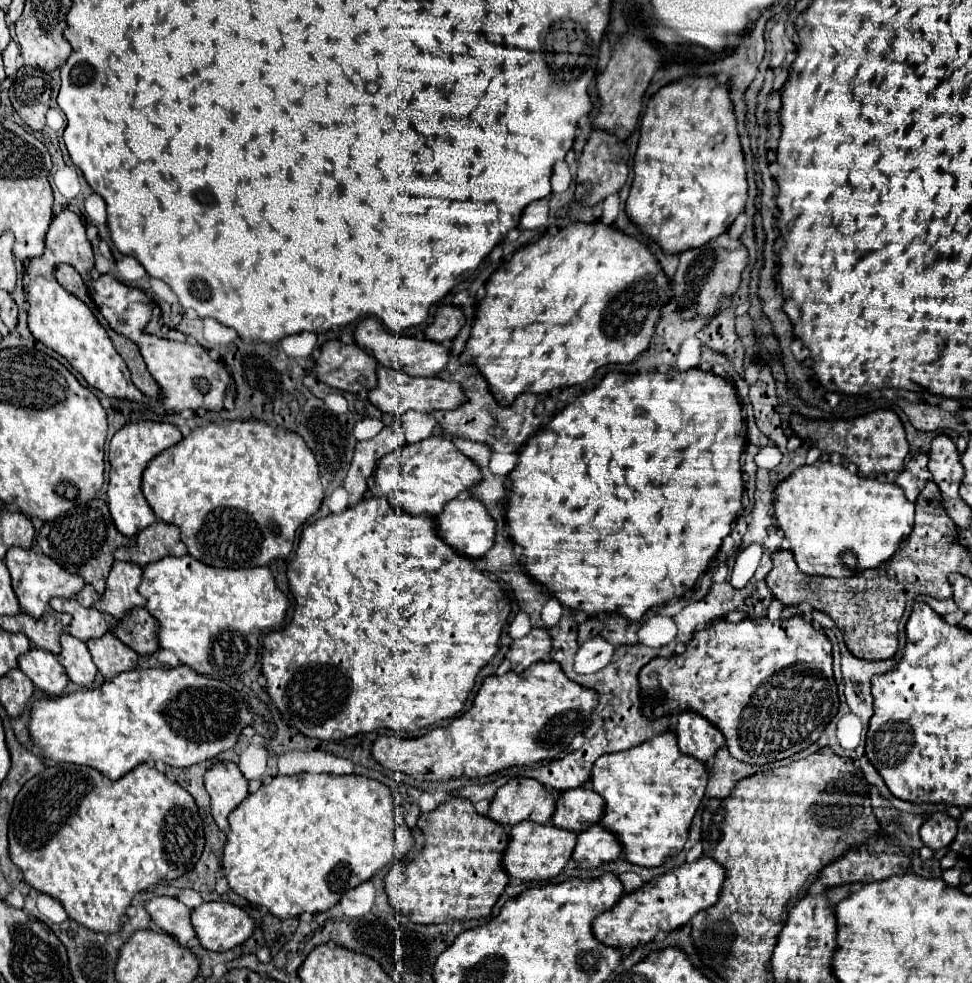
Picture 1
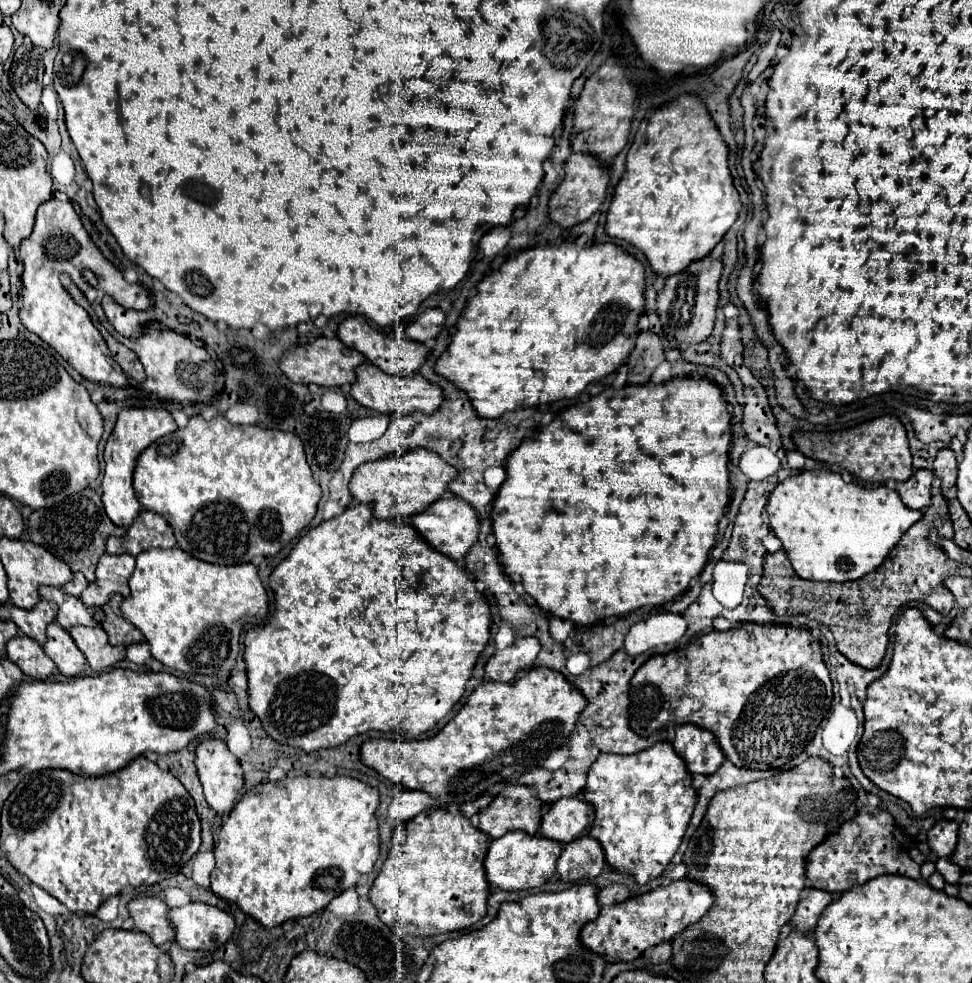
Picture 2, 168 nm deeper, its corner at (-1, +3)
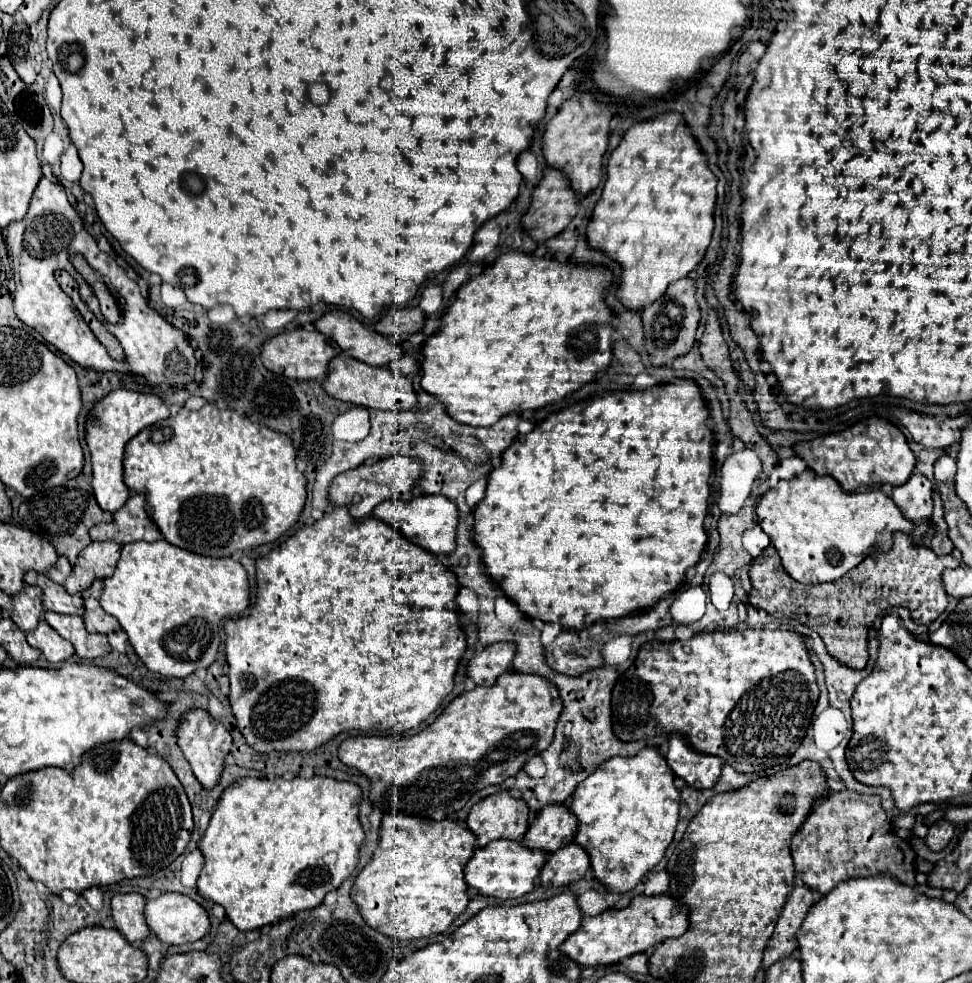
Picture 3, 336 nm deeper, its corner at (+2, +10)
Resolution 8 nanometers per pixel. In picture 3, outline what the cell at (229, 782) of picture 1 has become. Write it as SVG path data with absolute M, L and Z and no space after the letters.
M192 709L184 715L184 719L178 727L178 745L184 751L184 757L188 759L188 763L192 765L196 779L206 789L214 789L220 783L220 777L224 773L224 767L226 767L224 757L232 749L232 737L226 731L226 727L222 723L218 723L216 719L212 719L210 713L202 711L202 709Z

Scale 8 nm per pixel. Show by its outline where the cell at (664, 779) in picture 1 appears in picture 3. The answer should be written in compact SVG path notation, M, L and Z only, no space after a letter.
M644 747L632 757L610 757L602 761L598 769L594 769L574 791L574 801L570 805L572 813L576 813L580 825L574 837L574 843L582 845L586 853L590 853L590 863L594 877L606 885L608 891L624 893L634 889L640 879L650 873L666 853L670 845L680 813L680 789L676 787L676 775L668 767L666 759L660 755L656 747Z

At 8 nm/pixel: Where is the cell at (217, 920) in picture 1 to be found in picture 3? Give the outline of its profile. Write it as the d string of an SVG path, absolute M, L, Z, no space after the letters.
M164 893L146 903L146 921L154 935L168 945L192 943L210 933L208 911L182 893Z

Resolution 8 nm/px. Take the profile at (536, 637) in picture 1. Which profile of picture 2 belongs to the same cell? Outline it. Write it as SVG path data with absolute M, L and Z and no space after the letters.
M517 638L511 646L497 650L485 664L485 674L493 682L513 680L519 670L531 668L539 654L539 640L535 638Z

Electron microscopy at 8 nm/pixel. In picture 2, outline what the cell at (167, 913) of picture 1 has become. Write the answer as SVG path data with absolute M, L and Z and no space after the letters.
M135 898L127 904L129 916L135 922L135 930L149 934L153 944L167 948L173 944L173 926L167 920L167 904L159 898Z

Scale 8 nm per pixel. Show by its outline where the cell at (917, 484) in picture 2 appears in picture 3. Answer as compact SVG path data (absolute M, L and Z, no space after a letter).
M912 473L904 485L894 487L892 501L910 521L914 521L916 529L912 539L922 543L922 535L928 529L926 521L932 515L932 483L922 473Z

